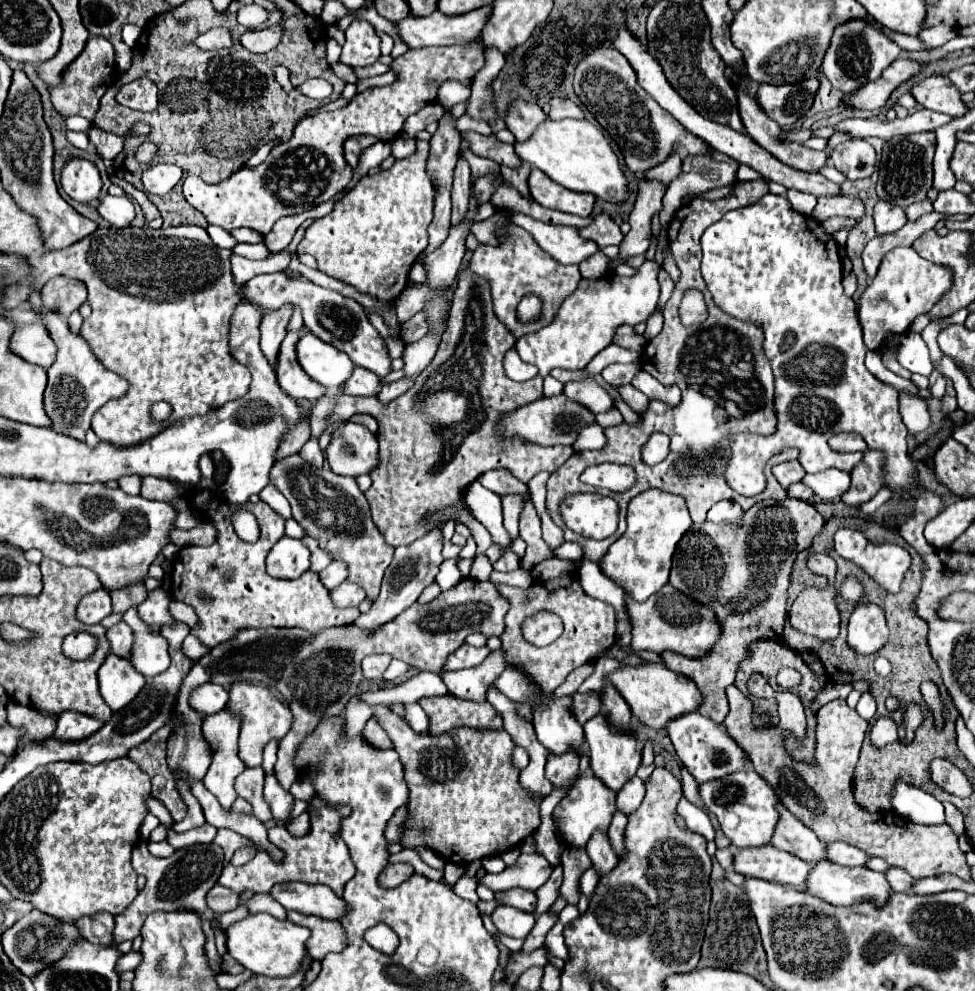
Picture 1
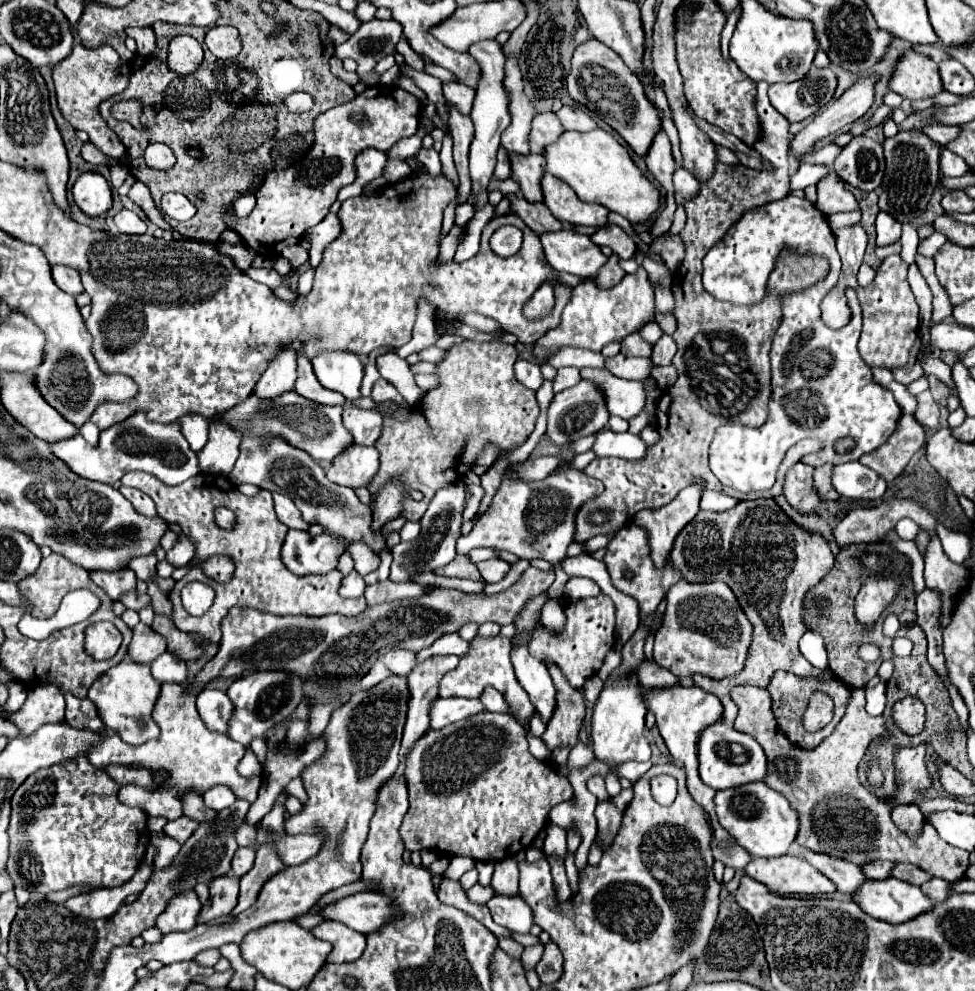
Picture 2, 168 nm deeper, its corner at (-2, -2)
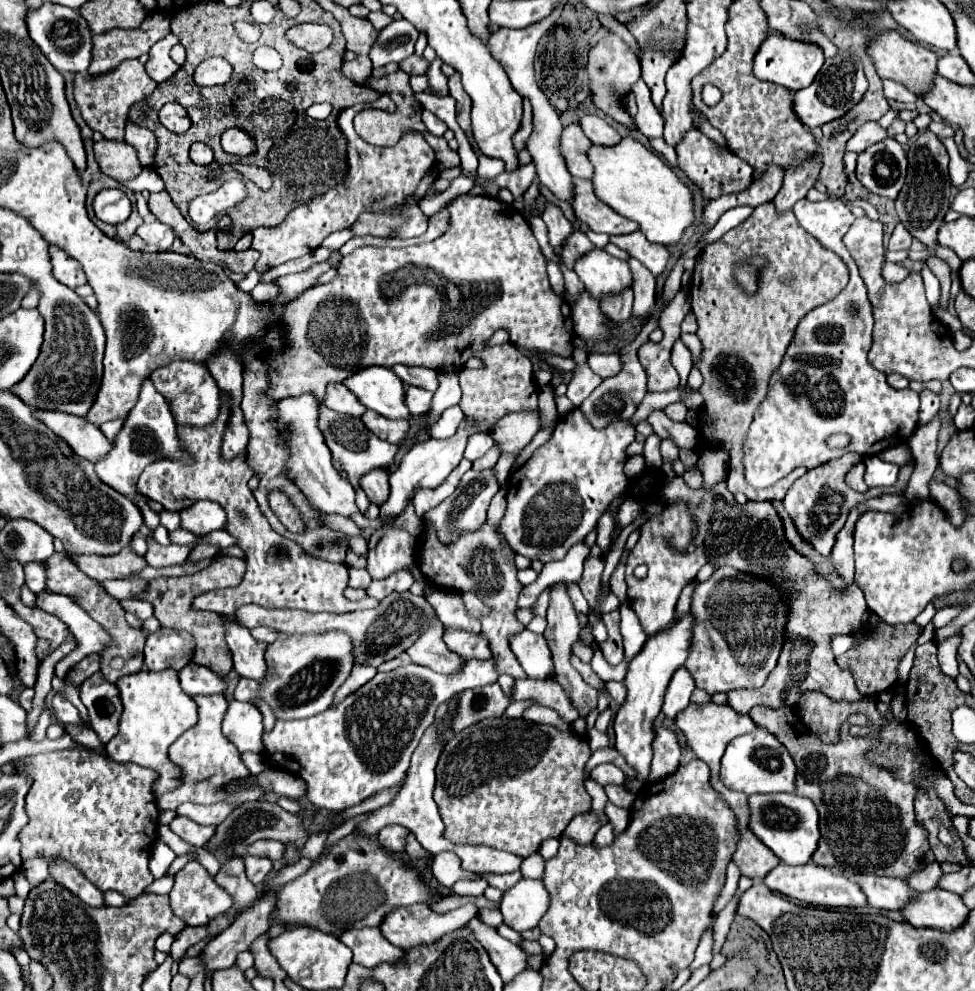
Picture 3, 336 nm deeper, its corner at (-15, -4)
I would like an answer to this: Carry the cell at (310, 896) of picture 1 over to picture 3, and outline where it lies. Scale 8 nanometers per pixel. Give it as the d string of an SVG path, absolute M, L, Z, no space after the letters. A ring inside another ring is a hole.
M414 903L412 907L396 907L392 913L388 913L388 917L384 917L380 921L380 931L382 935L396 947L400 949L410 949L416 945L430 945L434 941L438 941L444 933L462 927L464 923L468 923L468 919L472 919L478 913L478 909L474 905L464 905L460 909L448 911L448 913L434 913L428 905L424 903Z

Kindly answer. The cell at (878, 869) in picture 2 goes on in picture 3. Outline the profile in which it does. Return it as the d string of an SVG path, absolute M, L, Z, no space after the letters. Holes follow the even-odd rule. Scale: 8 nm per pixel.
M934 861L934 863L928 863L922 871L914 871L912 875L906 877L906 883L914 889L914 891L928 891L932 887L936 887L936 881L942 877L942 869L940 865Z

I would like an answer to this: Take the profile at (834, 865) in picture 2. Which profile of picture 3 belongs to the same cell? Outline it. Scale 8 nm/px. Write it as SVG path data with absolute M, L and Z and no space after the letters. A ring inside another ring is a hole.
M856 875L856 883L864 891L868 905L874 909L898 911L912 897L912 889L902 879L878 877L878 875Z

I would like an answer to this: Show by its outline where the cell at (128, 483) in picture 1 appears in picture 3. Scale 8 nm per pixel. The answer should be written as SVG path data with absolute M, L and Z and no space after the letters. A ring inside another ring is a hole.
M166 509L160 511L160 525L164 525L166 529L178 529L180 527L180 515L178 513L170 513Z

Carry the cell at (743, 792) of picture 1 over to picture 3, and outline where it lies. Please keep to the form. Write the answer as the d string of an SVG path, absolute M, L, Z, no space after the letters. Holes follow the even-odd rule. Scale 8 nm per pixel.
M768 793L768 795L750 795L750 831L786 865L804 865L810 861L812 853L818 847L818 811L814 803L806 797L794 793Z

